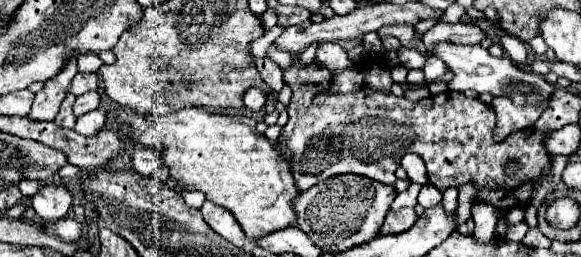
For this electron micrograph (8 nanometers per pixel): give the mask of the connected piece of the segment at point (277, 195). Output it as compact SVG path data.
M119 108L115 110L117 124L129 126L129 138L141 146L141 148L153 148L159 154L159 160L169 168L169 176L179 182L183 190L201 190L209 202L215 202L223 208L227 208L237 222L243 226L243 232L249 240L263 238L265 234L271 234L273 230L281 230L285 226L295 224L295 212L291 208L291 200L299 194L293 182L293 176L289 172L289 166L285 158L281 158L281 152L277 150L277 144L271 144L265 136L261 136L255 130L257 120L251 116L235 114L211 114L203 108L181 108L173 110L167 116L157 114L137 114L131 108Z

